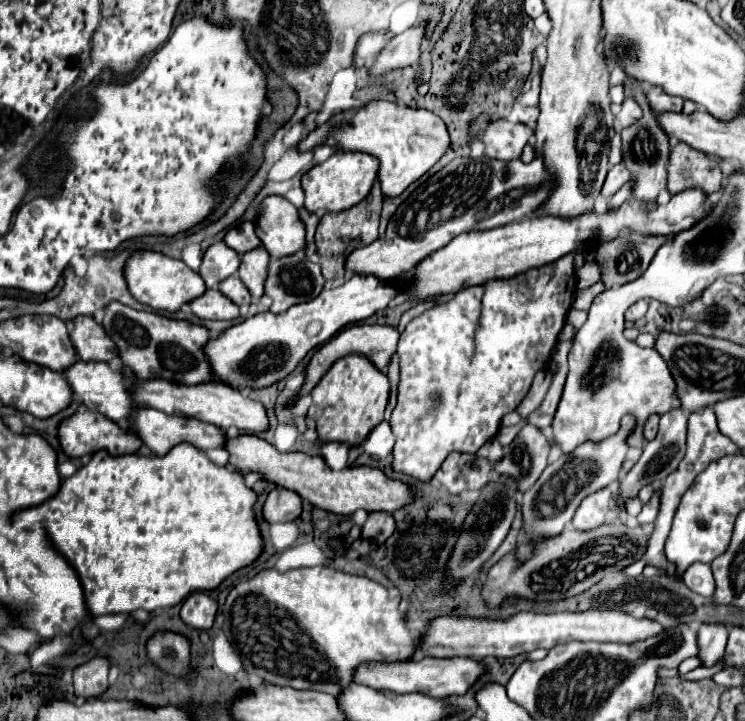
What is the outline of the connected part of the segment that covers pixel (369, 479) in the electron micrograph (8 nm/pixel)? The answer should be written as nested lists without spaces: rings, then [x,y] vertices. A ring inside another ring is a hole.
[[[238,435],[228,437],[224,449],[230,453],[228,465],[236,471],[258,473],[264,481],[270,481],[278,487],[298,493],[302,499],[310,501],[314,507],[332,511],[338,515],[352,515],[356,509],[370,511],[398,511],[408,503],[416,501],[416,495],[410,491],[410,485],[390,479],[386,473],[374,467],[346,467],[330,469],[324,457],[308,457],[306,453],[278,453],[266,439],[258,435]]]

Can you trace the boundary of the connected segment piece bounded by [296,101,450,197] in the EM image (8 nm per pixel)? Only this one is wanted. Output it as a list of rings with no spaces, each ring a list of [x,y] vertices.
[[[370,101],[334,115],[330,121],[310,131],[310,135],[296,145],[296,151],[312,153],[316,147],[328,145],[330,139],[334,139],[334,147],[340,151],[362,151],[380,159],[378,181],[382,193],[388,197],[400,195],[412,181],[422,177],[444,155],[450,143],[446,125],[438,115],[390,101]]]

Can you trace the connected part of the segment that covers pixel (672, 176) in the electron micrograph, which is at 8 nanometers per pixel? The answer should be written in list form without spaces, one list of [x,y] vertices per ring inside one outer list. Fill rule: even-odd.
[[[678,143],[670,153],[668,163],[668,191],[676,195],[686,189],[702,189],[706,197],[720,191],[720,169],[718,161],[710,159],[706,153]]]

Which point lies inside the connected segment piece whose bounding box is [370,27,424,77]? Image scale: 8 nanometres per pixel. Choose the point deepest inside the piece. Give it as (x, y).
(402, 50)

